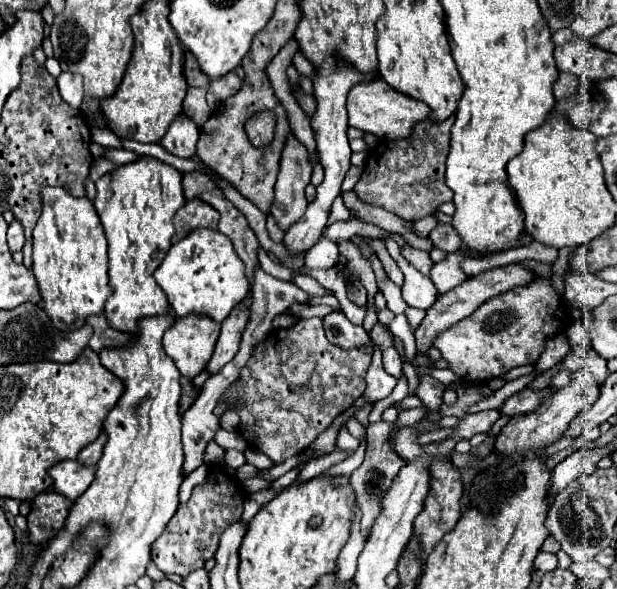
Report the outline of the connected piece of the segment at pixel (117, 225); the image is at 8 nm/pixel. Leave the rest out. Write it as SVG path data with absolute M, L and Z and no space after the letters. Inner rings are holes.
M139 157L139 161L121 165L103 175L95 181L95 187L97 197L93 205L109 243L109 285L113 287L113 295L105 303L105 317L115 331L137 333L141 317L157 317L171 311L153 273L171 247L171 237L175 233L171 219L185 203L181 173L153 157Z

